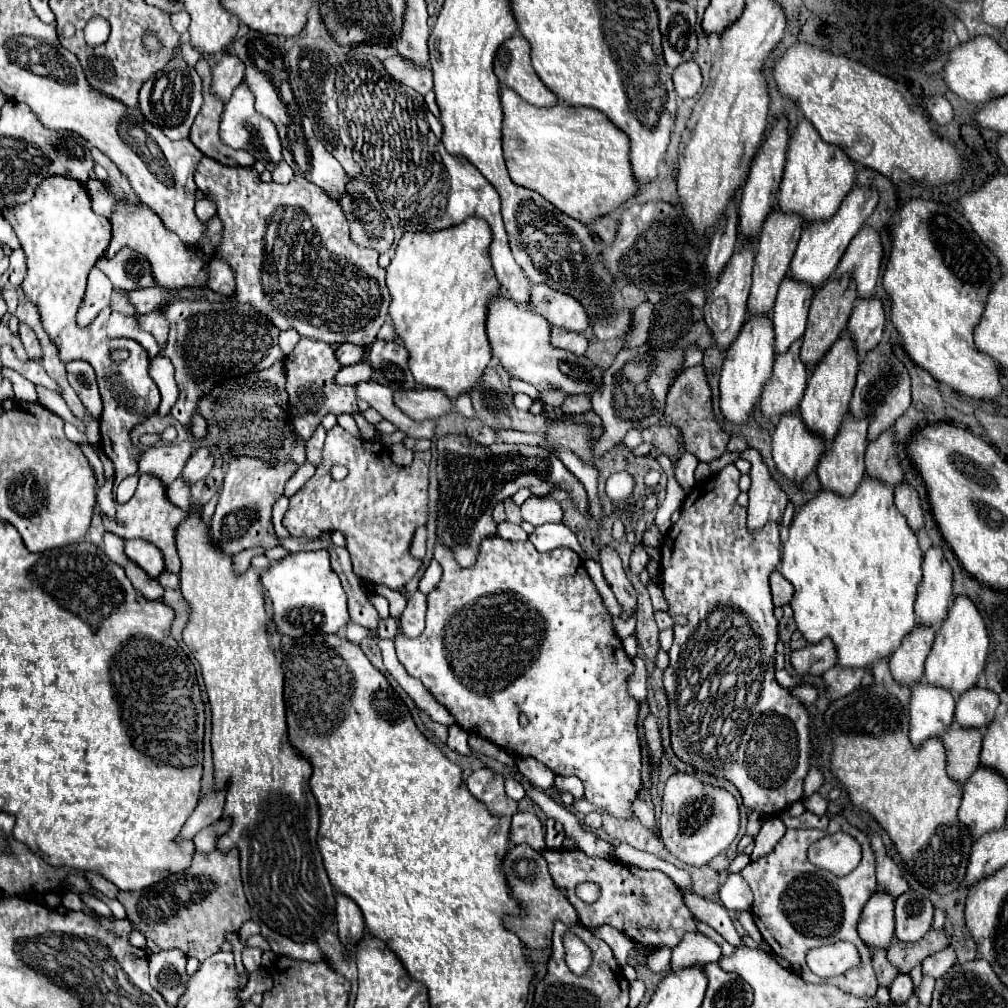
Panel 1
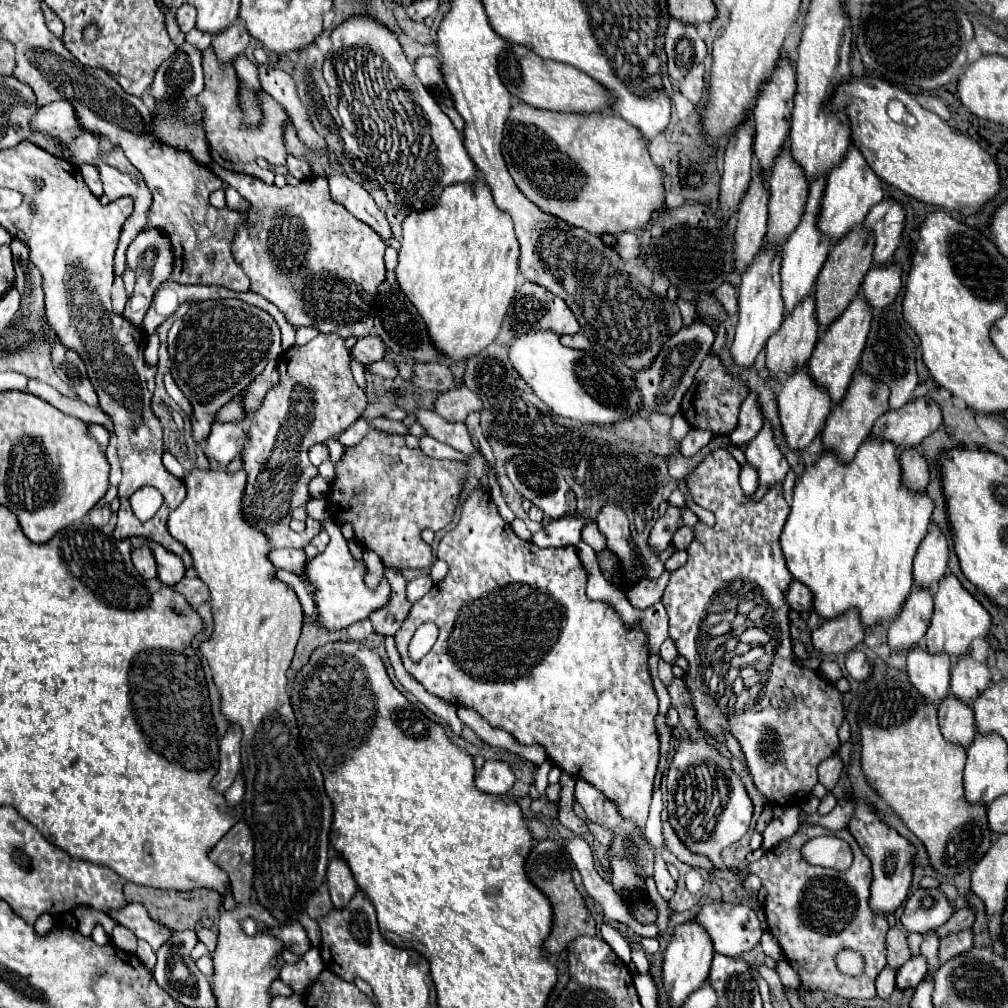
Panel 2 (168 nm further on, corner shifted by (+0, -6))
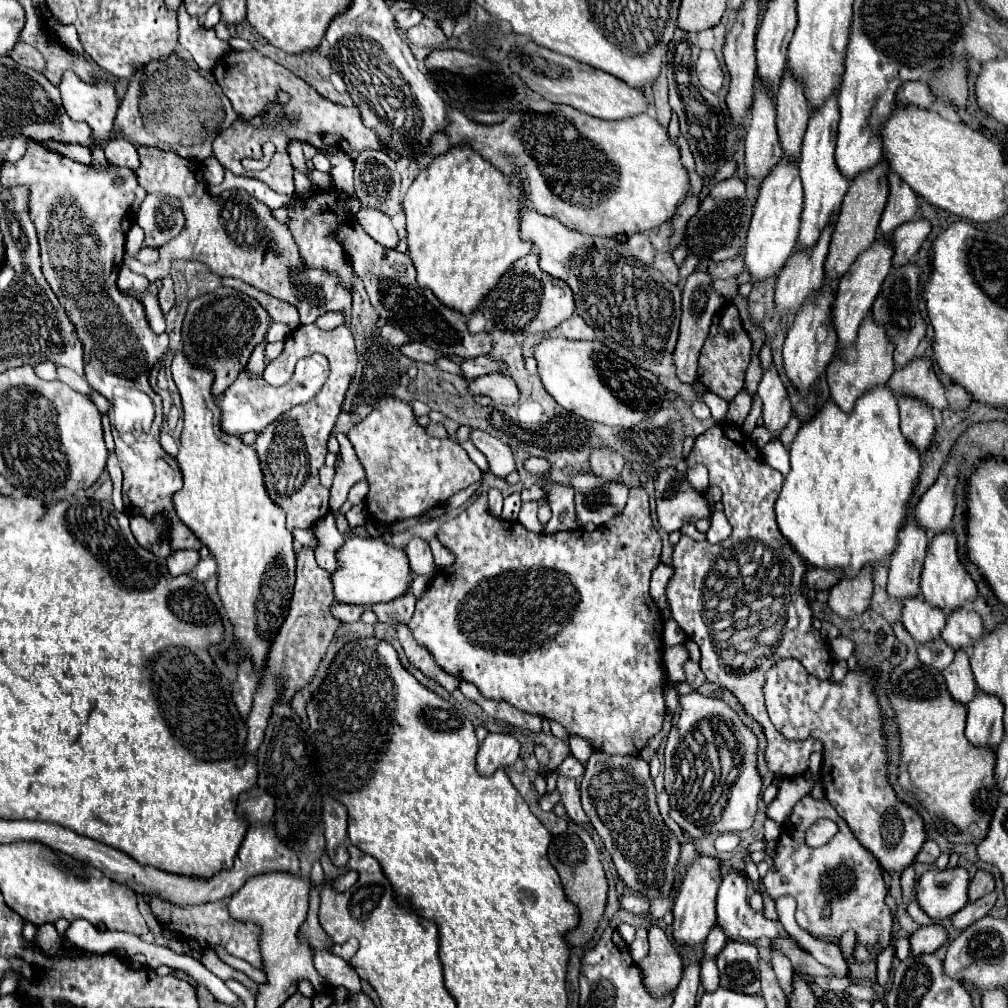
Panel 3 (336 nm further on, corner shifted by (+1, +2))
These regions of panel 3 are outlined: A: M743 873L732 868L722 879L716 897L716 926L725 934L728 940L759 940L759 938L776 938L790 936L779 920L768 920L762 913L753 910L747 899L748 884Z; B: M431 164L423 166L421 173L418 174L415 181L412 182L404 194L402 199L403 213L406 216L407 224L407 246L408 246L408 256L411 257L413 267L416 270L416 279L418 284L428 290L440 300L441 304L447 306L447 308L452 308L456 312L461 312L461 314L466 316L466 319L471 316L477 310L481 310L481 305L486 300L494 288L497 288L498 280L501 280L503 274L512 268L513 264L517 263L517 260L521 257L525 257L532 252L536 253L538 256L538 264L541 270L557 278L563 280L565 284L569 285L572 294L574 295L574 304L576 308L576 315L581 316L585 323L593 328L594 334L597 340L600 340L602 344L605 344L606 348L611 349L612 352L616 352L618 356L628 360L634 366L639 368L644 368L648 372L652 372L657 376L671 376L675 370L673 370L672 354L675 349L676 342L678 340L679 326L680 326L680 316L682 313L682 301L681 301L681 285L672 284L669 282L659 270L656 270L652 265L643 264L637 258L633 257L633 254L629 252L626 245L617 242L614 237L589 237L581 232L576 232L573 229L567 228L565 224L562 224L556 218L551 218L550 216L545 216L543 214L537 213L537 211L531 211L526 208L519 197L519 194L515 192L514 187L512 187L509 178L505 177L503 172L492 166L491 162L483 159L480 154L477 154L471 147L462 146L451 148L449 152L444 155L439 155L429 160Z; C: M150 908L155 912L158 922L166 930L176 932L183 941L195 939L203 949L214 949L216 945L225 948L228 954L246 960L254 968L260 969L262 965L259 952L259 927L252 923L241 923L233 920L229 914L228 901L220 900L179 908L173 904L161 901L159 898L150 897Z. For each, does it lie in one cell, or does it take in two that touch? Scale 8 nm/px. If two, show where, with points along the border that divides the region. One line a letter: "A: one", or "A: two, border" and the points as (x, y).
A: one
B: two, border (523, 204), (519, 208), (518, 231), (519, 235), (531, 245), (533, 251)
C: one

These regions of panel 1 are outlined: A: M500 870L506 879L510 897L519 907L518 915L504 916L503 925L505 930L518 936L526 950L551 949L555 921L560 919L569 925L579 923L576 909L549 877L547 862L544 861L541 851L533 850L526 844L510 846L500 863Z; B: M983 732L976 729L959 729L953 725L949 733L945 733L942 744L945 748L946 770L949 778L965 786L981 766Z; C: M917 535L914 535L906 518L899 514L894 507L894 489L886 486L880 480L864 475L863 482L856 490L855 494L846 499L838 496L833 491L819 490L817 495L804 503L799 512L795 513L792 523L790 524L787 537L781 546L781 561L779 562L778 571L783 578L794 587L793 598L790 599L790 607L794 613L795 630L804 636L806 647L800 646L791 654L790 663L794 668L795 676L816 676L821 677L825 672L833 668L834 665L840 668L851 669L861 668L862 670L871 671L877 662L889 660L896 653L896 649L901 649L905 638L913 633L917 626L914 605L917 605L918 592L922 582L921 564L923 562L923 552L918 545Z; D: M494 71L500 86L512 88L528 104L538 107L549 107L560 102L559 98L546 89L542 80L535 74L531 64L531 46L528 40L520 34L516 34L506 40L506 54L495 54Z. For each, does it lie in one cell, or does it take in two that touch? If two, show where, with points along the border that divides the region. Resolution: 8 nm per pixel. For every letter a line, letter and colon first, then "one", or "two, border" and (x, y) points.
A: one
B: one
C: two, border (808, 645), (817, 644), (823, 639), (827, 639), (834, 648), (835, 664)
D: one

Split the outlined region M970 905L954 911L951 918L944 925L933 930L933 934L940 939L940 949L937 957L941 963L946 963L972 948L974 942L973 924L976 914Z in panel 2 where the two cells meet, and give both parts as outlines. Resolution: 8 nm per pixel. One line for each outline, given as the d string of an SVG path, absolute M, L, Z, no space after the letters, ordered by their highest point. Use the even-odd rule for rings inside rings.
M967 905L966 908L954 911L952 917L949 918L944 925L933 930L933 934L941 939L943 936L948 936L950 933L967 930L967 928L973 927L976 917L974 913L970 905Z
M973 927L943 936L940 939L940 949L937 957L941 963L946 963L950 958L954 958L972 948L974 942Z

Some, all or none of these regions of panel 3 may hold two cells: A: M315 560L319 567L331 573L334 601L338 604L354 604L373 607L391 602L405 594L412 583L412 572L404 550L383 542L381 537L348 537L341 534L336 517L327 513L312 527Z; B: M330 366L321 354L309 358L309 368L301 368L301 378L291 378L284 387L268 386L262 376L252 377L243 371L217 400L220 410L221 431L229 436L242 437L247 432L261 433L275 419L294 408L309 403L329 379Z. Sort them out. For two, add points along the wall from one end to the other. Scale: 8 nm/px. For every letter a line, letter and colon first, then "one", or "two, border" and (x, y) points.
A: two, border (347, 536), (336, 550), (336, 567), (332, 573)
B: one

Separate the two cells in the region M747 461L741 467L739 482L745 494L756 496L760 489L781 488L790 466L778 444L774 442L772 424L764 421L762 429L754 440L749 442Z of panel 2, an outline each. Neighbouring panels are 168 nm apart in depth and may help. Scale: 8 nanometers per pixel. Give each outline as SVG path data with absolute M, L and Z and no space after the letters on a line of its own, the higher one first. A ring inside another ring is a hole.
M768 420L764 421L756 438L749 443L744 454L759 474L760 489L781 488L790 466L786 456L774 442L772 424Z
M748 461L744 462L744 465L741 467L739 477L742 491L745 492L745 494L756 496L754 492L756 492L756 490L760 490L758 479L759 474L756 471L756 468L753 468Z

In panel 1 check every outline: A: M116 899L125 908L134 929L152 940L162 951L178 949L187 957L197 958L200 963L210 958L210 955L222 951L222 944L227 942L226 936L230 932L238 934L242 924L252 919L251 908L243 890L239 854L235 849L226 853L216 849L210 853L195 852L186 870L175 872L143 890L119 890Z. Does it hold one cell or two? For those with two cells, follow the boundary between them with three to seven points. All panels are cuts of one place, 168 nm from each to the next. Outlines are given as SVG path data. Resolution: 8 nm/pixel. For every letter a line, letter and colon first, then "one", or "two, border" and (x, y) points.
A: one

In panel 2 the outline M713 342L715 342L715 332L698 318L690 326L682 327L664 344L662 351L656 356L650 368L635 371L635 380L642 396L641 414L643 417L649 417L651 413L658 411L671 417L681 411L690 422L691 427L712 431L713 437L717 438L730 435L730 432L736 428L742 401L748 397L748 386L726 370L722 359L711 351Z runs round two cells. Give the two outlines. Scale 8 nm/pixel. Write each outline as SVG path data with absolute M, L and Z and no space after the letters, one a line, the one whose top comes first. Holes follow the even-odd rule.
M698 318L690 326L682 327L664 344L650 368L635 371L635 380L642 396L641 414L643 417L649 417L651 413L658 411L671 417L681 411L682 399L691 388L704 358L710 354L713 342L715 342L715 332Z
M710 351L698 368L691 388L682 399L681 412L688 419L691 427L712 431L713 437L727 437L736 428L740 406L748 397L746 385L742 380L732 376L726 370L722 359Z

